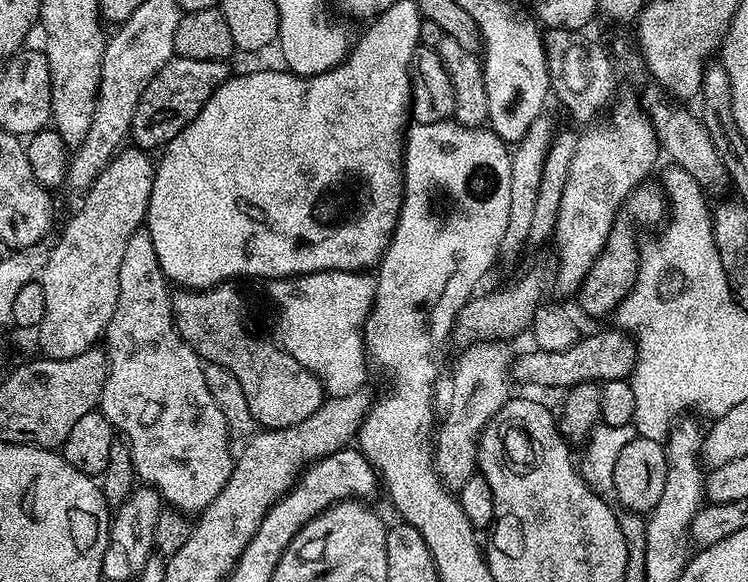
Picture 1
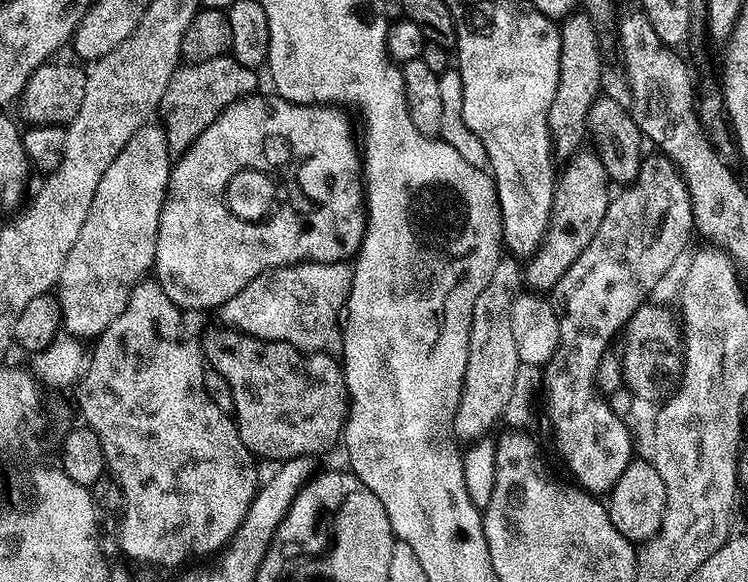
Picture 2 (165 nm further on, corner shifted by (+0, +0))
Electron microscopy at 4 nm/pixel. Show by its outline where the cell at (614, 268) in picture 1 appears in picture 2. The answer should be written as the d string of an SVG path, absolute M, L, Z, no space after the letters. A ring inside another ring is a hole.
M663 154L645 155L637 178L620 193L612 197L606 210L606 218L598 226L598 234L590 238L590 246L574 258L574 266L562 274L555 291L560 292L564 312L559 313L560 337L554 354L543 365L543 391L548 391L548 416L556 431L556 444L573 472L575 483L593 494L611 493L612 487L622 478L626 466L634 459L632 436L628 424L610 410L607 399L597 389L596 375L602 356L613 347L612 339L623 333L628 320L649 299L648 296L660 284L660 279L676 264L684 252L688 239L694 236L692 222L692 199L688 197L688 186L673 161Z

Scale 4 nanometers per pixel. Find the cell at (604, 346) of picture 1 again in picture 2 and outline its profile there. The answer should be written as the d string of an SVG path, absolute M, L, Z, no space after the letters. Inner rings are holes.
M644 303L630 317L622 333L623 383L632 391L637 401L663 402L676 391L680 383L684 371L684 346L682 328L677 317L675 315L672 317L666 309L652 303Z

